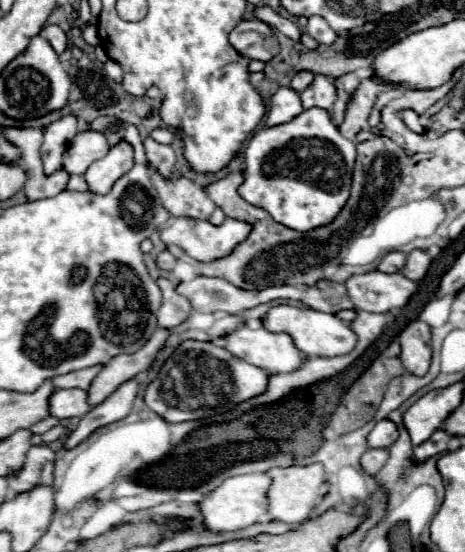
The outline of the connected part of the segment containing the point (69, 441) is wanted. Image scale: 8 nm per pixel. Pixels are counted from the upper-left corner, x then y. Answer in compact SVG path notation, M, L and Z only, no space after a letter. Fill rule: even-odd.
M128 379L126 383L122 383L106 401L102 401L98 407L94 407L90 413L86 413L80 419L78 427L66 437L64 447L72 449L78 443L86 441L96 429L124 419L132 411L130 405L134 403L136 395L138 395L138 381L136 379Z

